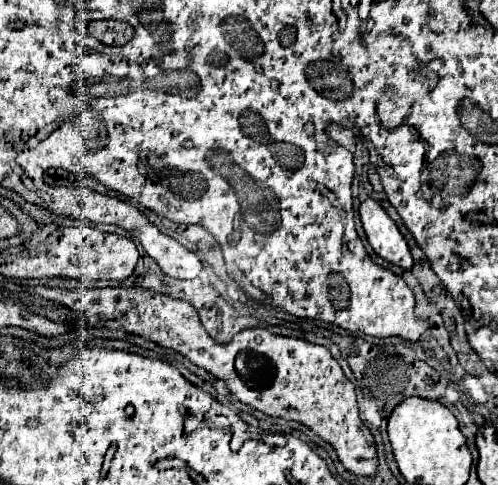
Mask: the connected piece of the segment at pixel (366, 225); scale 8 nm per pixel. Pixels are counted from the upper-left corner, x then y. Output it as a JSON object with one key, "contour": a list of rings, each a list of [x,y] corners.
{"contour":[[[367,198],[359,206],[359,216],[371,248],[383,260],[401,266],[405,270],[411,270],[413,258],[409,254],[407,240],[401,236],[395,222],[385,214],[385,210],[373,198]]]}

